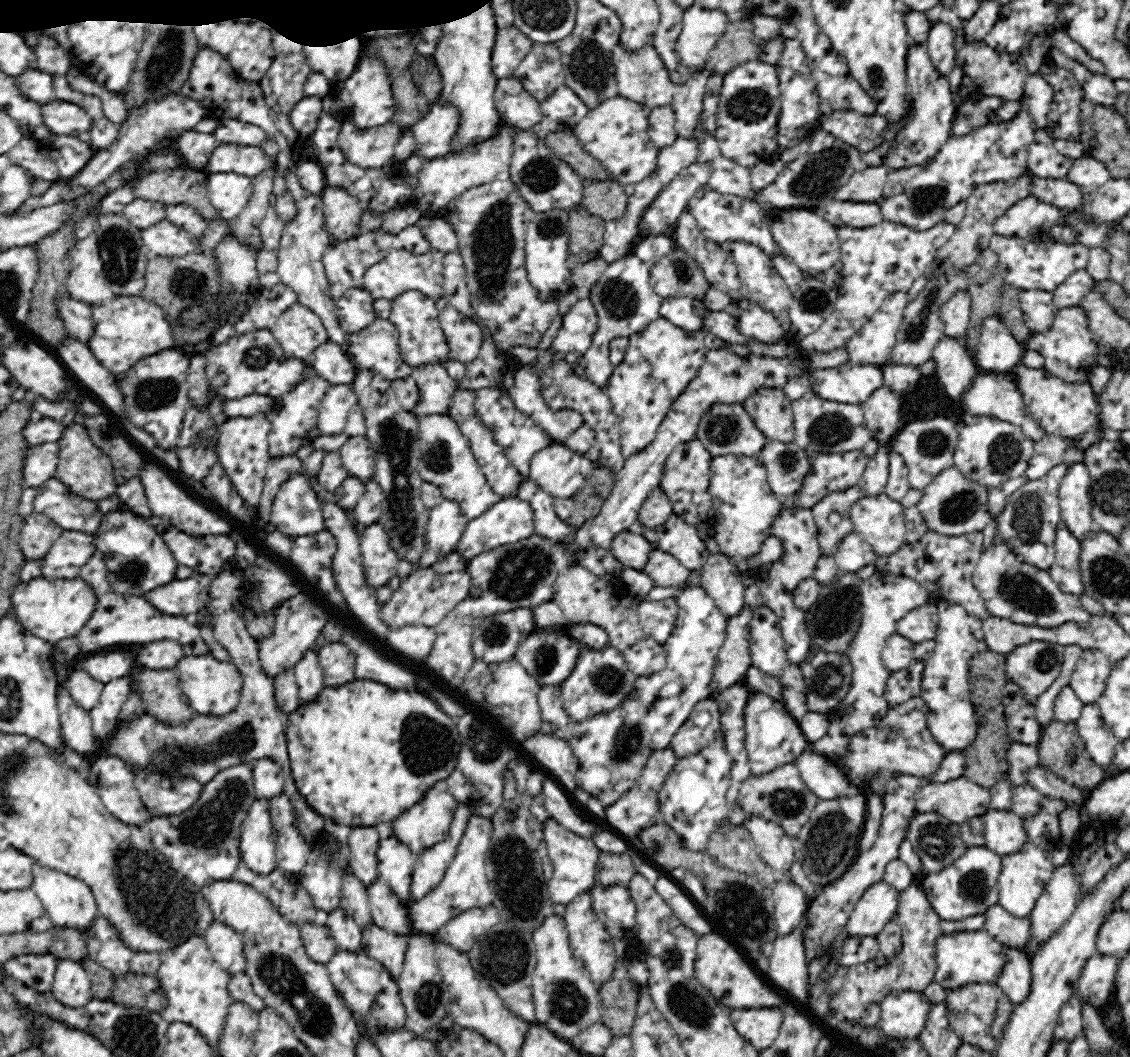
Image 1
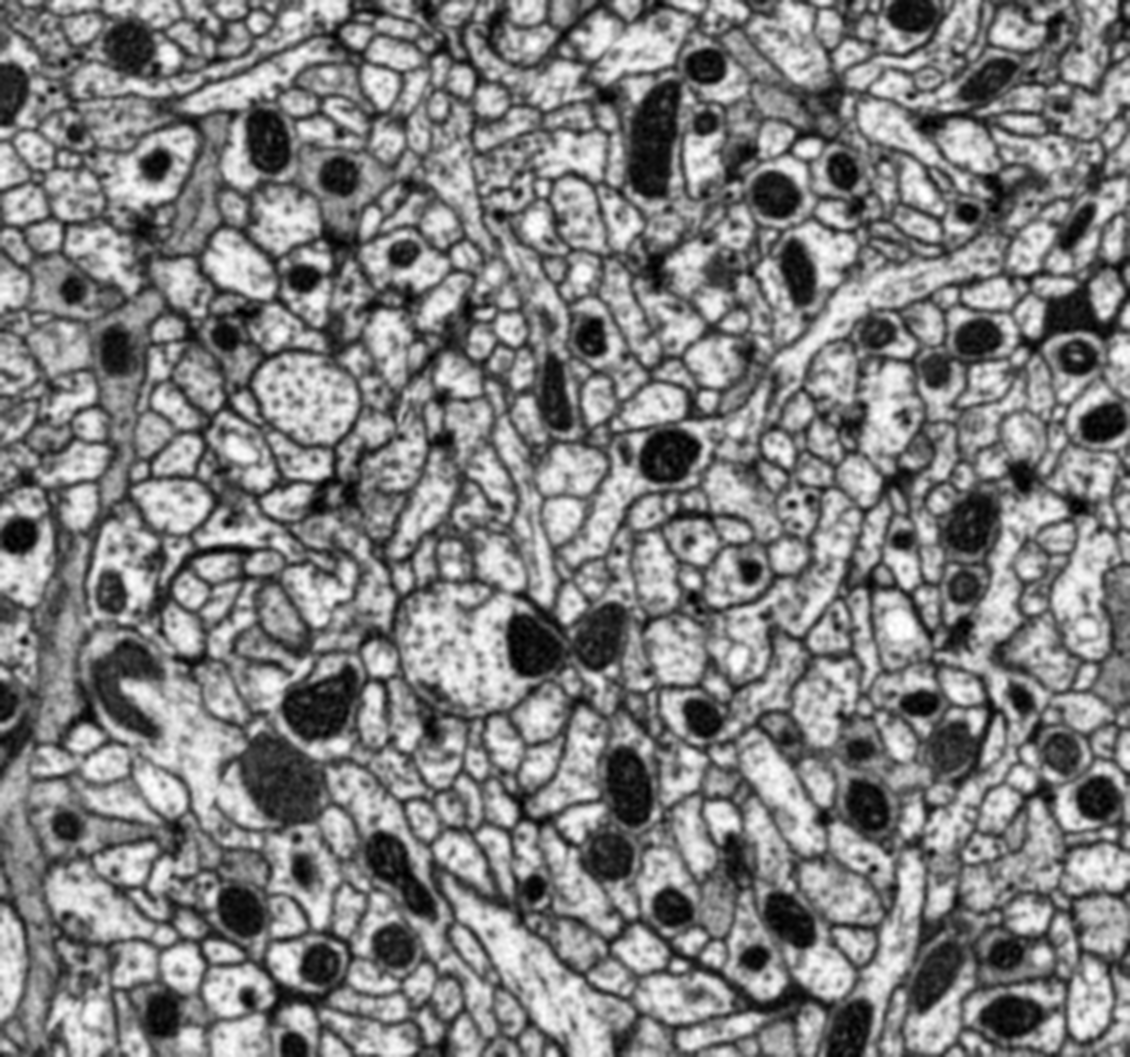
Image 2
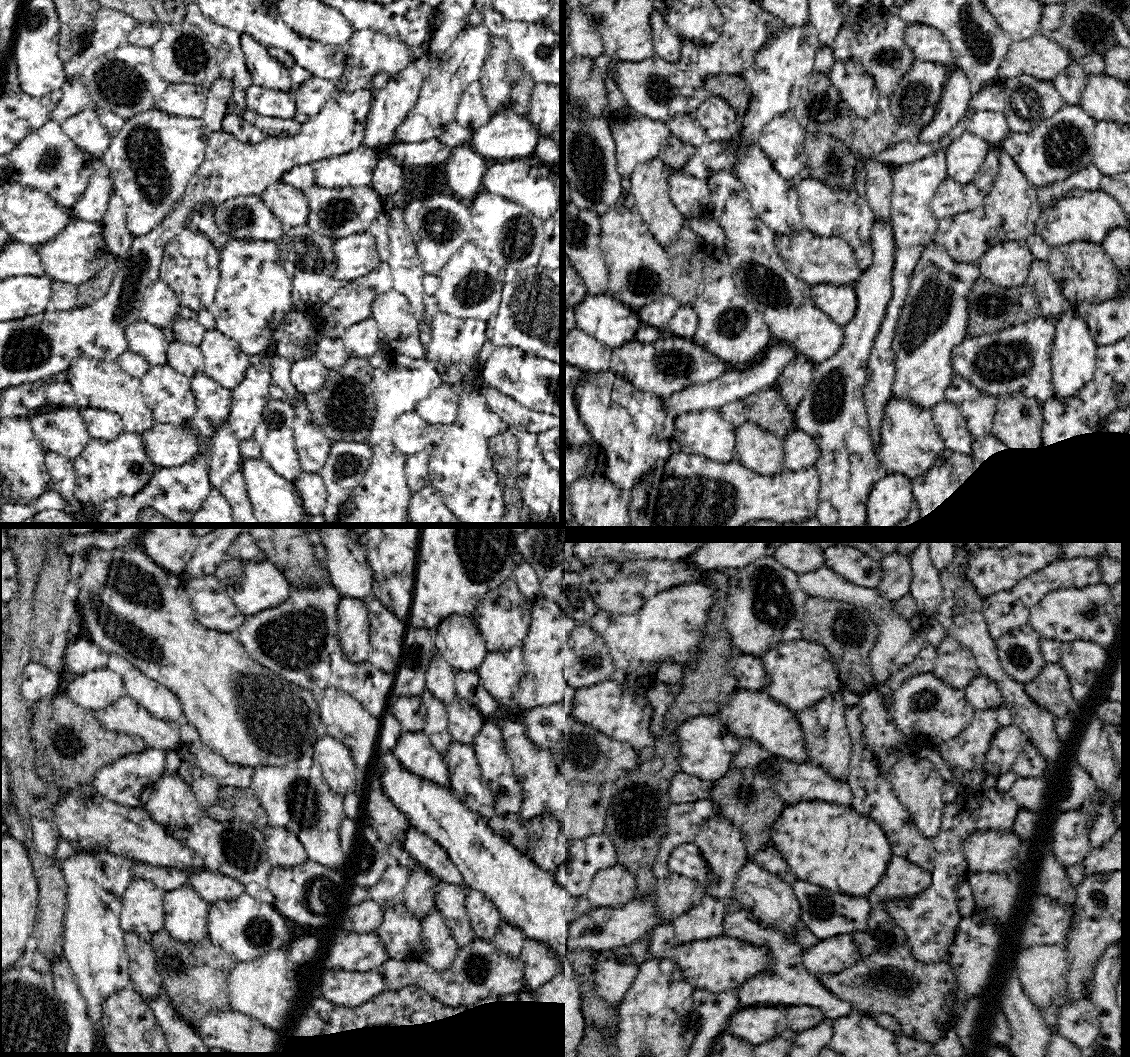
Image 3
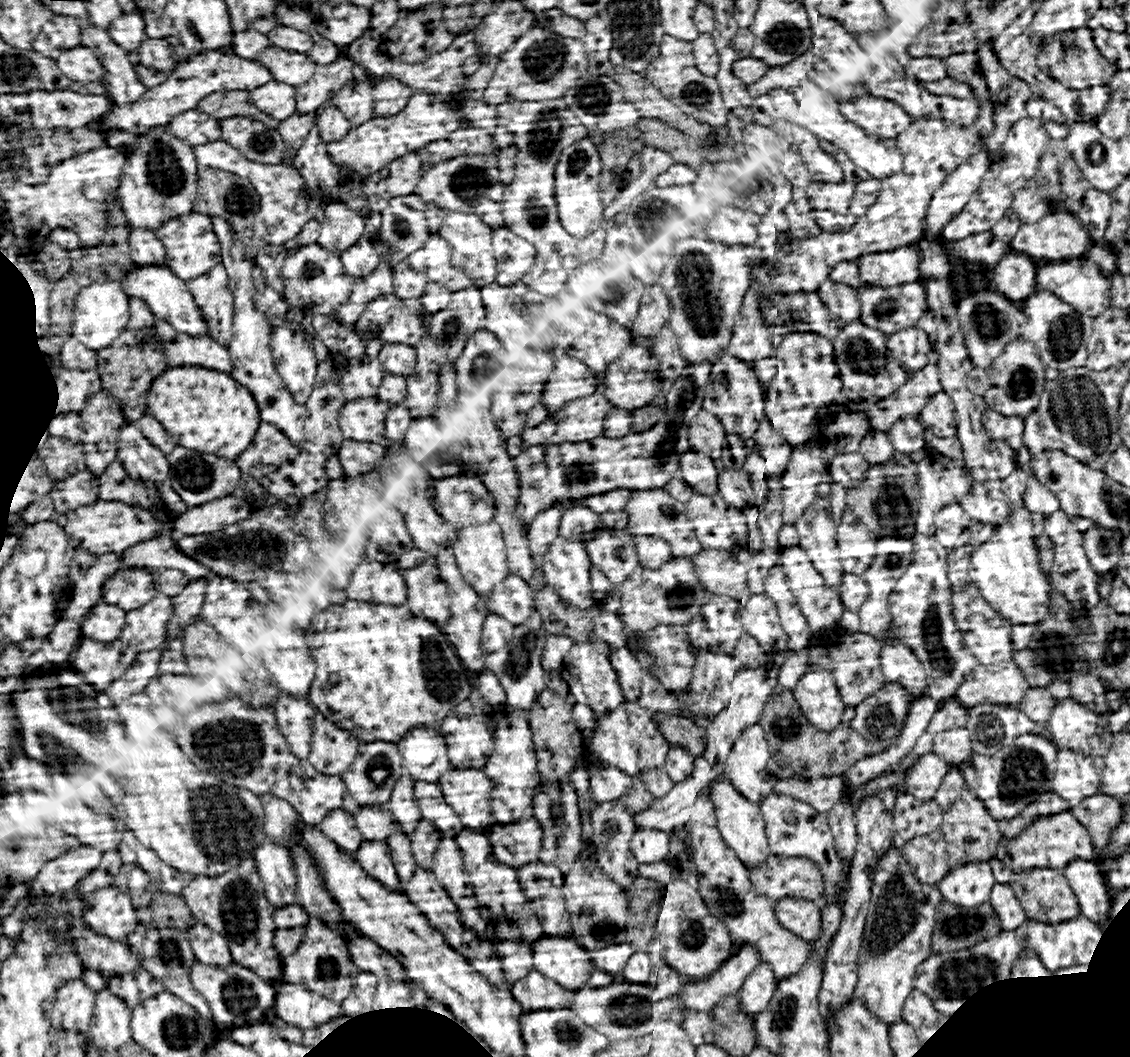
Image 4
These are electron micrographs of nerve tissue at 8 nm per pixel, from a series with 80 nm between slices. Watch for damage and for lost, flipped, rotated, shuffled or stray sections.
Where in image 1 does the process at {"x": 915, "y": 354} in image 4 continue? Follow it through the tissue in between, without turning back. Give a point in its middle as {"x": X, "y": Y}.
{"x": 833, "y": 472}

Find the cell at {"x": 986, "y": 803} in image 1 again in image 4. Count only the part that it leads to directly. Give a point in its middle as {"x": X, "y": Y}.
{"x": 1005, "y": 684}

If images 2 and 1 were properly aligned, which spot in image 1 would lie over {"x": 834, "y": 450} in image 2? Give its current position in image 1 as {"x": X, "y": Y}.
{"x": 689, "y": 552}

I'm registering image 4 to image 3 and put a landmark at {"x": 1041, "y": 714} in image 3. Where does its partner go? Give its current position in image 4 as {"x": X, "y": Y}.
{"x": 417, "y": 284}

